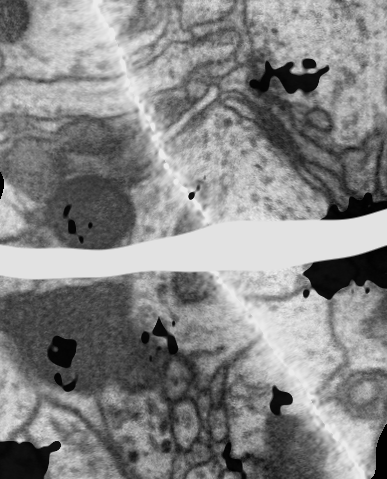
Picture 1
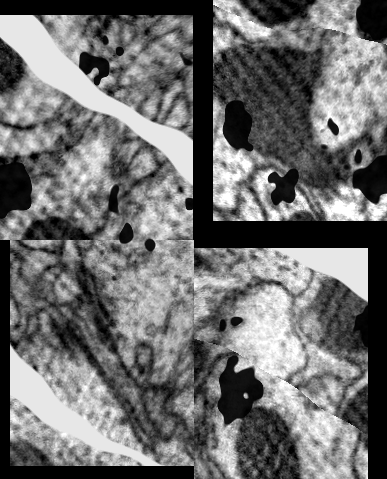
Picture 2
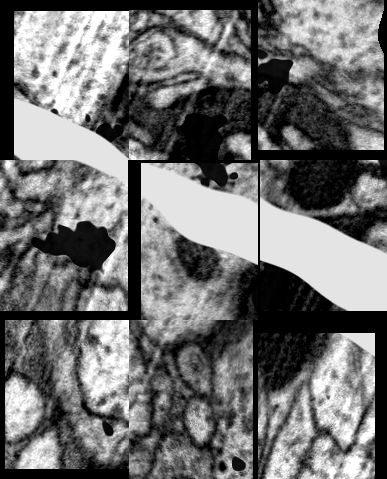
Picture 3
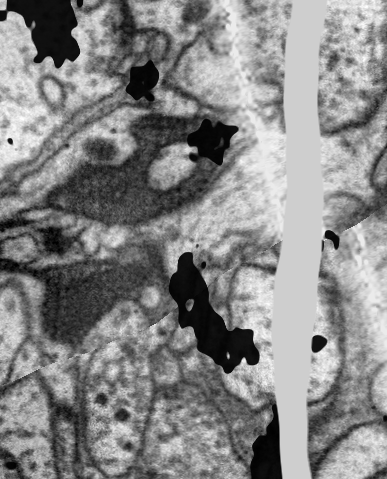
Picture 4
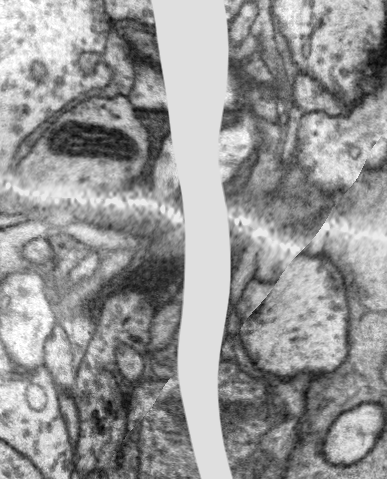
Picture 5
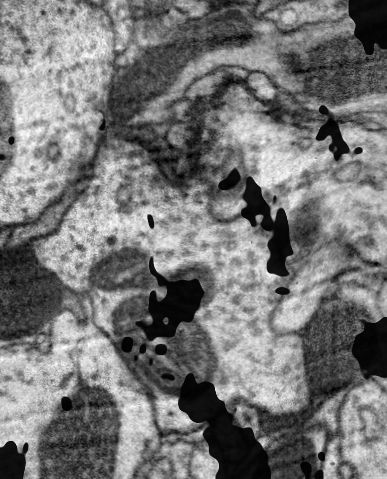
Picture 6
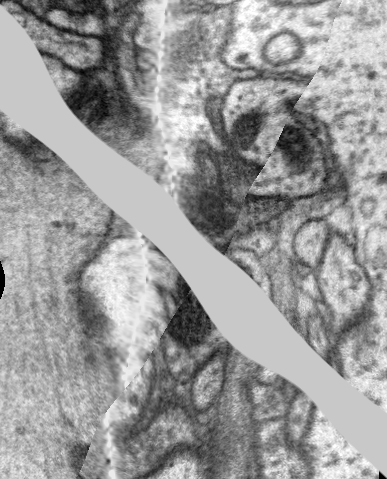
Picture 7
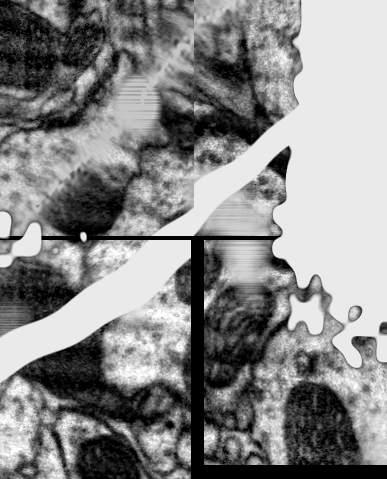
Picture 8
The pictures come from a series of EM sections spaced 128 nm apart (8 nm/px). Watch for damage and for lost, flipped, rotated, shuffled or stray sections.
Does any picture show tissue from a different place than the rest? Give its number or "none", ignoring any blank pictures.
none

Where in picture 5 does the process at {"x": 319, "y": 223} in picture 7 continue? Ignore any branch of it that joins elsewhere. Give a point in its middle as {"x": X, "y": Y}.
{"x": 39, "y": 250}

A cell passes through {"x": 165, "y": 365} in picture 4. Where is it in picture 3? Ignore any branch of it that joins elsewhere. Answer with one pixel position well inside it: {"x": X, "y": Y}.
{"x": 199, "y": 421}

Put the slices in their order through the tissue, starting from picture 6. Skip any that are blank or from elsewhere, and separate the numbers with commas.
6, 8, 2, 1, 3, 4, 5, 7

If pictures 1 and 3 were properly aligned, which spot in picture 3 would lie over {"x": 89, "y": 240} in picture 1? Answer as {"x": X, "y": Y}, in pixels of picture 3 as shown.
{"x": 320, "y": 203}

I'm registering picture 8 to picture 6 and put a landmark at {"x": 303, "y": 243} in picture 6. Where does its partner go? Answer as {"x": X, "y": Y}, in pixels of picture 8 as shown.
{"x": 79, "y": 222}

